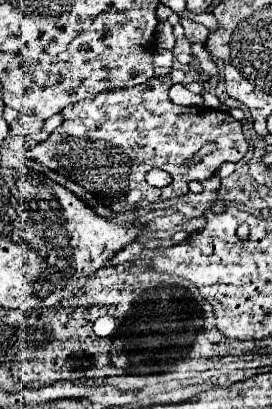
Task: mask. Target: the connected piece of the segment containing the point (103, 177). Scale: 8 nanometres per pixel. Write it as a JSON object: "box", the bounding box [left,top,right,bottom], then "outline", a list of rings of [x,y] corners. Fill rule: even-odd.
{"box":[26,76,248,212],"outline":[[[170,76],[150,78],[134,88],[106,90],[92,100],[66,106],[64,122],[48,140],[28,150],[26,158],[38,160],[50,170],[82,184],[114,212],[124,212],[126,206],[136,210],[150,202],[186,194],[188,180],[210,178],[222,162],[238,162],[248,152],[248,144],[242,124],[228,112],[204,106],[174,106],[168,98],[168,82]],[[204,142],[216,142],[216,150],[196,166],[182,166],[184,158],[196,154]],[[150,168],[166,170],[172,176],[172,184],[166,188],[150,186],[144,178]]]}

